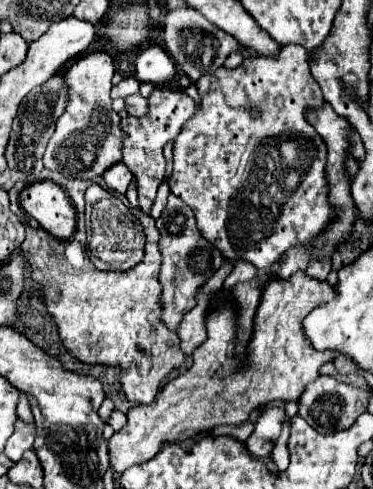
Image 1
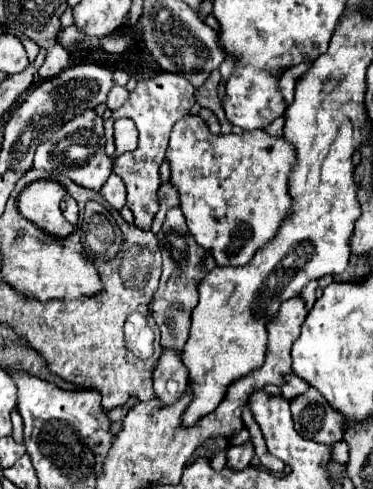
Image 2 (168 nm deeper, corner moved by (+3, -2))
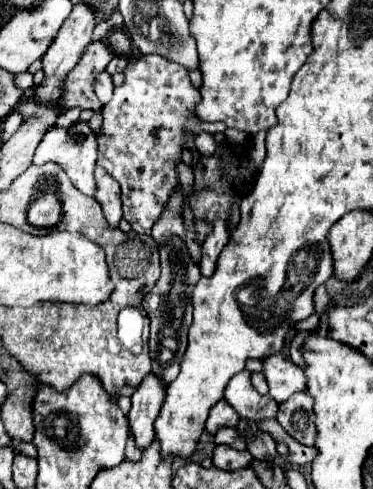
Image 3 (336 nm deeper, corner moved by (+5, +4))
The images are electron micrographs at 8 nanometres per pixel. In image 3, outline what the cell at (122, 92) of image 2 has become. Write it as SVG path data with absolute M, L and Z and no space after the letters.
M108 72L96 74L96 78L94 78L94 92L96 92L96 96L100 98L102 104L106 104L112 98L112 90L114 90L114 84L112 84L110 74Z

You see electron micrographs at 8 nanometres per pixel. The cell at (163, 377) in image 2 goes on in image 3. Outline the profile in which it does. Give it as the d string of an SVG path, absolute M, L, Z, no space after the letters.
M148 374L132 394L128 422L134 442L140 450L144 450L154 440L154 420L156 414L160 414L160 406L164 404L164 394L166 390L160 378L156 378L154 374Z

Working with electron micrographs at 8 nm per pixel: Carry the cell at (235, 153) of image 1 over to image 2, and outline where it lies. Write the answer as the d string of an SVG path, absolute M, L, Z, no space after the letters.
M184 116L174 124L166 162L170 164L170 184L176 188L188 230L206 248L218 266L246 266L258 250L268 246L280 226L290 216L294 198L290 196L290 174L298 156L284 136L270 136L266 130L214 136L200 116Z

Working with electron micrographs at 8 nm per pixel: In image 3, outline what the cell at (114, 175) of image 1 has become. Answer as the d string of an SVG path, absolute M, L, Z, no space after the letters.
M100 166L94 168L96 178L96 194L94 198L100 202L104 218L112 228L118 228L118 222L122 218L122 202L120 202L120 186L116 180L112 180L110 174L100 170Z

